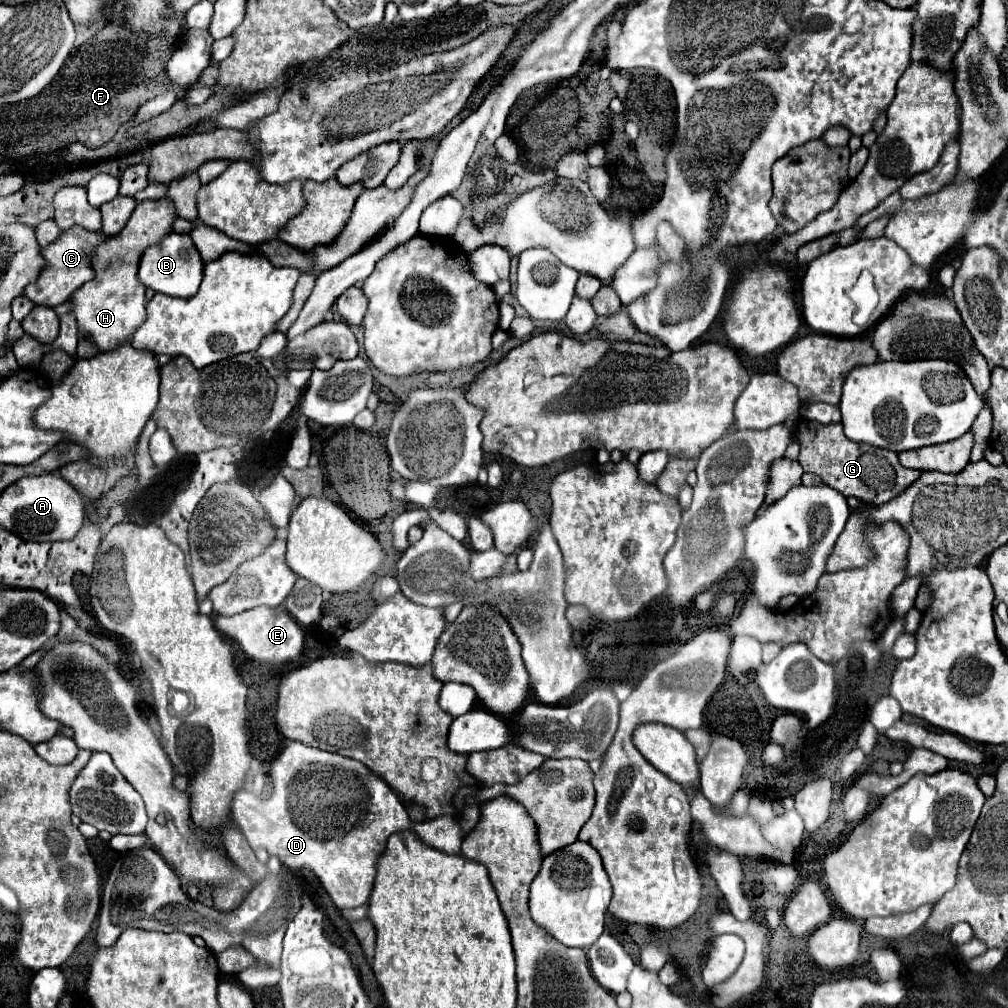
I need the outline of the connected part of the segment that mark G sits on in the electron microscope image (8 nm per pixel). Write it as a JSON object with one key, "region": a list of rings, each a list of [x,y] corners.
{"region":[[[800,419],[794,427],[794,437],[800,443],[800,465],[804,471],[820,475],[826,485],[840,491],[844,497],[856,497],[868,505],[882,505],[902,493],[912,481],[918,479],[920,471],[906,469],[900,465],[898,455],[888,449],[878,449],[866,445],[858,445],[842,433],[840,423],[822,425],[818,421]]]}

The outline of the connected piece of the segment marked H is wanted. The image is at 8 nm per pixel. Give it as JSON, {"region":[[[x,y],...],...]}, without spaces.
{"region":[[[168,197],[142,201],[136,205],[126,227],[118,235],[108,237],[102,245],[96,247],[96,257],[92,261],[96,269],[96,277],[84,283],[72,295],[72,313],[76,315],[80,333],[90,335],[90,339],[102,351],[112,351],[112,347],[130,343],[134,331],[144,323],[146,287],[140,281],[136,281],[138,263],[146,247],[160,243],[166,237],[166,233],[172,233],[174,219],[176,219],[174,203],[170,203]]]}

